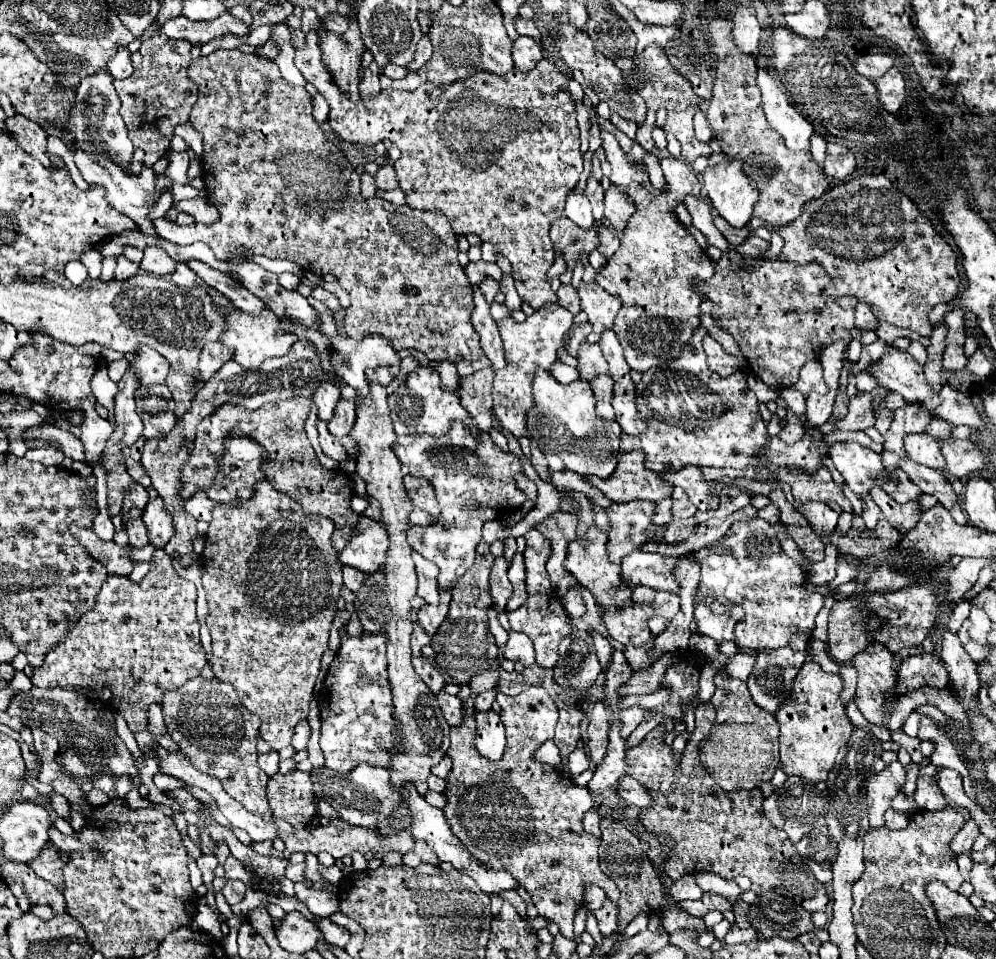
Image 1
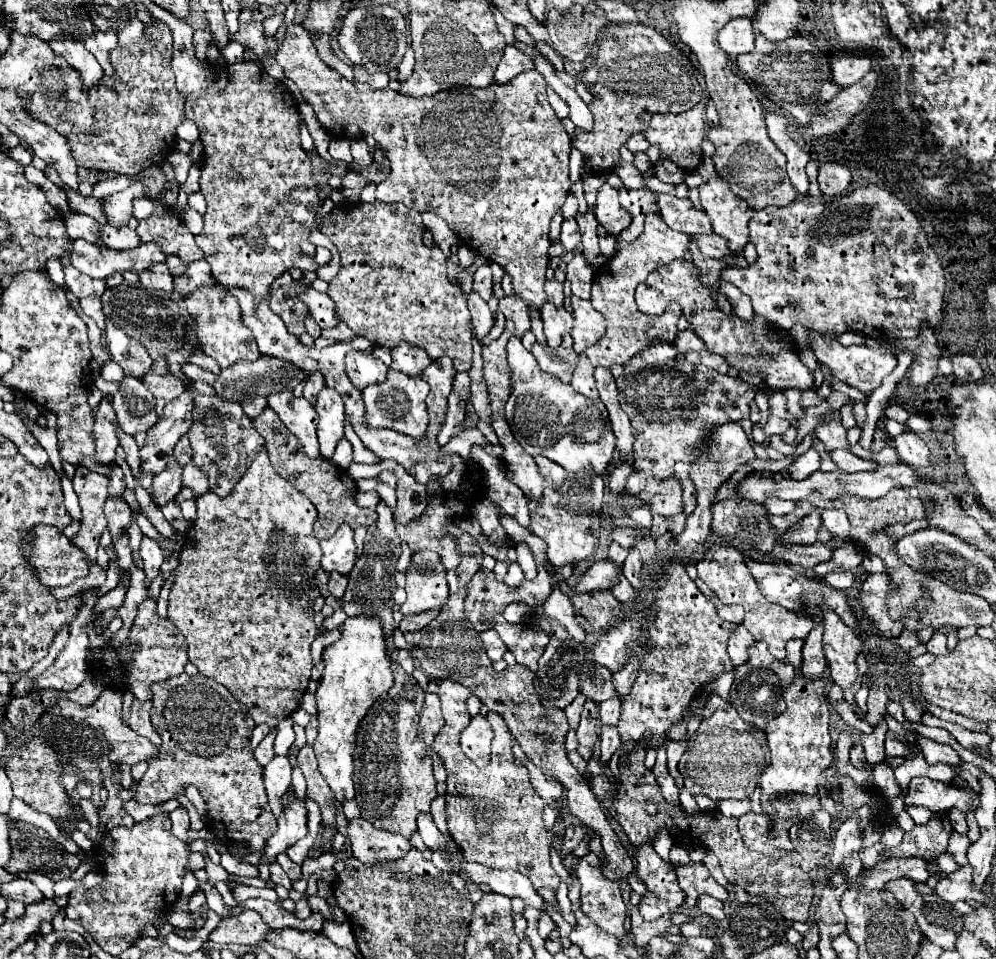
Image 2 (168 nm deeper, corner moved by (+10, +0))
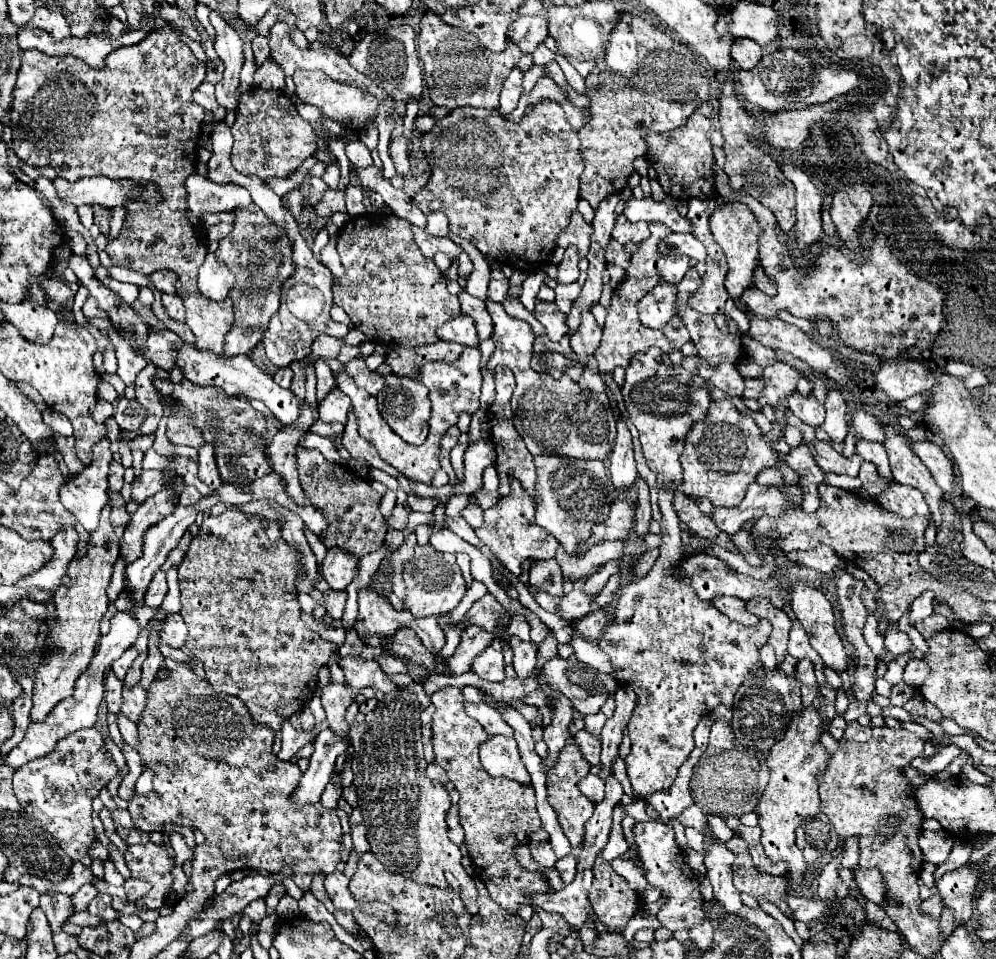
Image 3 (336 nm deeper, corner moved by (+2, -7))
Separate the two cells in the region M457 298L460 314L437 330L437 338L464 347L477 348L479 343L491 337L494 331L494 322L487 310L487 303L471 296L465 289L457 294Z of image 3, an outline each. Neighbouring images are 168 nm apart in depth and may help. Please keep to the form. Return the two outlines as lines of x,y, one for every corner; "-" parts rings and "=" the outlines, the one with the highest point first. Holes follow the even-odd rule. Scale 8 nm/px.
465,289
457,294
457,298
459,298
460,303
460,313
473,318
481,341
491,337
494,331
494,322
491,319
489,310
487,310
486,301
471,296
=
460,313
459,316
445,322
437,330
437,338
447,342
455,342
464,347
478,347
481,339
478,337
477,327
471,316

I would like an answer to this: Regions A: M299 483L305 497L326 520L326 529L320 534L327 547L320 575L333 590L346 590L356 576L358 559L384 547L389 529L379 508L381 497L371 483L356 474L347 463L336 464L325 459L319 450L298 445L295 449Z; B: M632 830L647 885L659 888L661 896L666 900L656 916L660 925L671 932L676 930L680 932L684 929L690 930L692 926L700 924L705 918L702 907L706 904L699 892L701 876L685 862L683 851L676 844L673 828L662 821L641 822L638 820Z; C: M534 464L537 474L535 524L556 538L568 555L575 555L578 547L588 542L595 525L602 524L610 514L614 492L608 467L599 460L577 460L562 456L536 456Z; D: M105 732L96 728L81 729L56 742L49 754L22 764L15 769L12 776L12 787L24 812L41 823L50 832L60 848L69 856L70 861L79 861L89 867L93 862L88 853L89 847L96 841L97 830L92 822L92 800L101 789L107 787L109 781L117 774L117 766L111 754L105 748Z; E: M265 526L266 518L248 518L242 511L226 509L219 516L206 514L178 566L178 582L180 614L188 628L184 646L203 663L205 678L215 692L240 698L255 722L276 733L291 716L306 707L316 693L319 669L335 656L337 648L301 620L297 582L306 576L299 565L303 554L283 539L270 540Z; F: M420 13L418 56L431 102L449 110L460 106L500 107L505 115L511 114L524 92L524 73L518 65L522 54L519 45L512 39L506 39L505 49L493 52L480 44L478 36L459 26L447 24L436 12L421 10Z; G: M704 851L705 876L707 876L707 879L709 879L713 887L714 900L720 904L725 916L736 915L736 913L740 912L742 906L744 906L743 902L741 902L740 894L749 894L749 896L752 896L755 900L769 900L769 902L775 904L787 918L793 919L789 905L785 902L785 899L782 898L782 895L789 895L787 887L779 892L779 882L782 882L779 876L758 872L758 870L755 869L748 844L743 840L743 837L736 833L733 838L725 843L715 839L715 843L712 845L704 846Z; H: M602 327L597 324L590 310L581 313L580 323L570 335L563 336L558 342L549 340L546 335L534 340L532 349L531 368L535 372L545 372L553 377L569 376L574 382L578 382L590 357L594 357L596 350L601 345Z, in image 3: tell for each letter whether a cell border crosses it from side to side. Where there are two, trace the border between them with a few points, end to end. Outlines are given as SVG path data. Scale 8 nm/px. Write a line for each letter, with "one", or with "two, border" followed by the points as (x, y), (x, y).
A: two, border (328, 549), (333, 545), (346, 547), (358, 558)
B: one
C: one
D: one
E: one
F: two, border (517, 65), (510, 70), (502, 82), (499, 92), (499, 106)
G: two, border (725, 843), (724, 845), (733, 855), (731, 865), (732, 882), (740, 893)
H: two, border (570, 335), (569, 345), (584, 365)

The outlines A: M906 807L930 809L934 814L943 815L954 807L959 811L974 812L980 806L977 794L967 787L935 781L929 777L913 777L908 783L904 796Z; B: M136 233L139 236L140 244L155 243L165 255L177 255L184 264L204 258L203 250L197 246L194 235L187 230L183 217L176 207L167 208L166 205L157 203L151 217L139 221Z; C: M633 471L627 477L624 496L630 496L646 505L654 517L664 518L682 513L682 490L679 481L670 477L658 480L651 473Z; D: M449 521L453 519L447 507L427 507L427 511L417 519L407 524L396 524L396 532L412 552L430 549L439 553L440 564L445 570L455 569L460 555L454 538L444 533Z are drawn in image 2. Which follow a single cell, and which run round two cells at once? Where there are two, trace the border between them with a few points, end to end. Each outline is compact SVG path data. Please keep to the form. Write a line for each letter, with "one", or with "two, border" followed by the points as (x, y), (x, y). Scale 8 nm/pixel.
A: one
B: one
C: one
D: one

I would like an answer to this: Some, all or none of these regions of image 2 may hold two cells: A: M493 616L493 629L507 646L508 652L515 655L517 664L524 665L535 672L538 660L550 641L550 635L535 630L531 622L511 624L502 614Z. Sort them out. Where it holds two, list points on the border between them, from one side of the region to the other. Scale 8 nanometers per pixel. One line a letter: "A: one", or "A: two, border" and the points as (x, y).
A: one

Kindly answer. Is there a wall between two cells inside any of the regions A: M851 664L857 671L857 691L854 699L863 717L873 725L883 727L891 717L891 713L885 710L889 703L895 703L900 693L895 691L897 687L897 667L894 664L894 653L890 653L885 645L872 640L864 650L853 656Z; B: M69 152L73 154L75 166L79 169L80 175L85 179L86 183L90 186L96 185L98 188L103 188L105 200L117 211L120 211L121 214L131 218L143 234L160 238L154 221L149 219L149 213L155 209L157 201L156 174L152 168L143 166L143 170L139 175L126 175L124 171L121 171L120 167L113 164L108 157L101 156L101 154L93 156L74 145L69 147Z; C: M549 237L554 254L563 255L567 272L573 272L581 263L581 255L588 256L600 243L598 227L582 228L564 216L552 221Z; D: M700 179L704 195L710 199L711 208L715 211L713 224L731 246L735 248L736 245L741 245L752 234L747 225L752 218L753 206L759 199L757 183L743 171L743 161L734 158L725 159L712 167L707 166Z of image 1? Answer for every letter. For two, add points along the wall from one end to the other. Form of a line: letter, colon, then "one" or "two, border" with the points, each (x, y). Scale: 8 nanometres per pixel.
A: one
B: one
C: one
D: two, border (715, 213), (724, 218), (733, 227), (746, 227)

